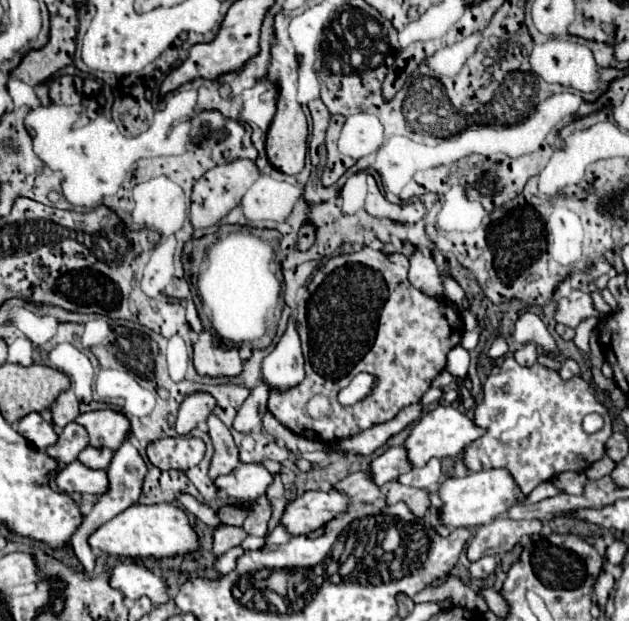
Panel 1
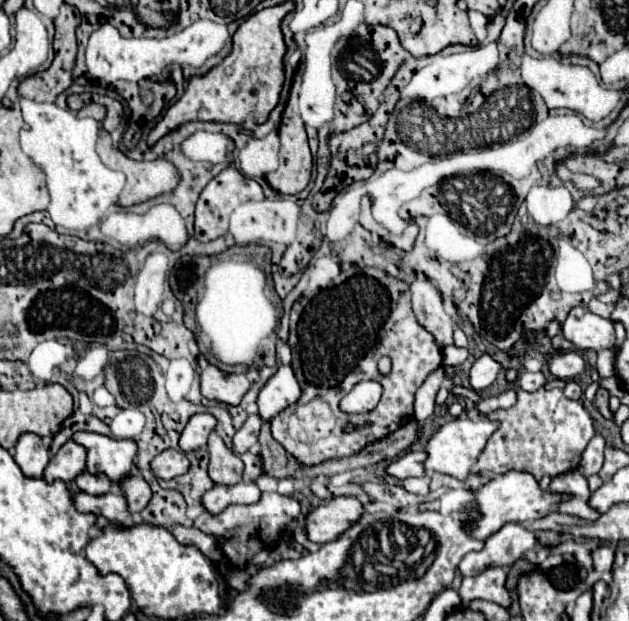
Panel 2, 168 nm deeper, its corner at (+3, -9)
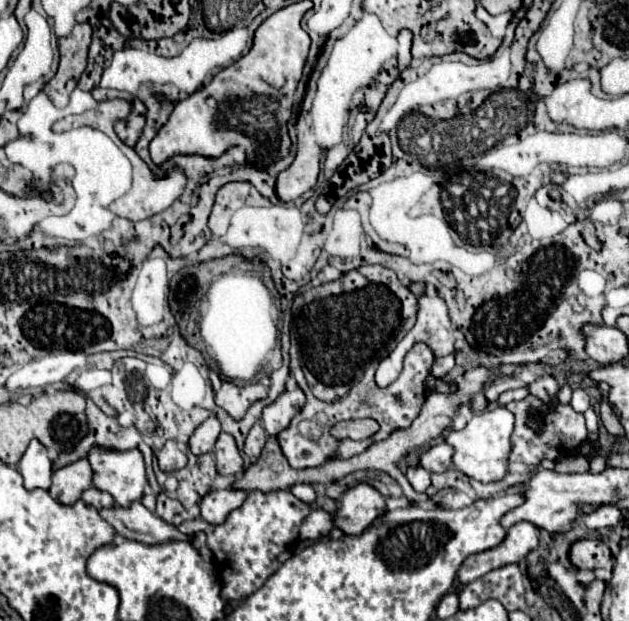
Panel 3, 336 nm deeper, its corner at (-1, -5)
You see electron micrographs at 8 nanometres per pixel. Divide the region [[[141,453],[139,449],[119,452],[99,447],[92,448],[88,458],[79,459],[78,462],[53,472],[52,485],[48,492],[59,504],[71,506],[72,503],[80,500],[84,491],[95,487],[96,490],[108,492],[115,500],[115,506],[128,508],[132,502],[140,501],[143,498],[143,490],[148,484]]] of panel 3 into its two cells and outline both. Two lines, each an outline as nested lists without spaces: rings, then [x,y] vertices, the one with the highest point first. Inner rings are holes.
[[[92,448],[88,455],[89,465],[92,469],[92,483],[96,490],[108,492],[115,500],[115,506],[128,508],[132,502],[143,498],[143,490],[148,484],[143,456],[139,449],[126,451],[105,450],[105,448]]]
[[[83,458],[53,472],[48,492],[59,504],[71,506],[92,487],[92,469],[88,458]]]

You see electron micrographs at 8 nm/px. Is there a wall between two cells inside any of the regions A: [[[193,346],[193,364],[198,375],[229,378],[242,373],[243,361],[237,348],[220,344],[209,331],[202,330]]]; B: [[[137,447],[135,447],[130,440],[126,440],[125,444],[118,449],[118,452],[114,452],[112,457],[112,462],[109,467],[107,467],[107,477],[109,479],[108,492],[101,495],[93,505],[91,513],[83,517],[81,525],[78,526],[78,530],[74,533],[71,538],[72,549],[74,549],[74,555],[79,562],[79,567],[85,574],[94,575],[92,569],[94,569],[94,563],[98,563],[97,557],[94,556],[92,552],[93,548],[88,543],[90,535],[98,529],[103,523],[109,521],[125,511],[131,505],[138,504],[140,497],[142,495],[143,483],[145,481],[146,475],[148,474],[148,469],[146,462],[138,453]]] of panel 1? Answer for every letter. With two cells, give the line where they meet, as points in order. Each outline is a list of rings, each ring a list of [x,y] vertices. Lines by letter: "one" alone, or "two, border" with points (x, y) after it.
A: one
B: one

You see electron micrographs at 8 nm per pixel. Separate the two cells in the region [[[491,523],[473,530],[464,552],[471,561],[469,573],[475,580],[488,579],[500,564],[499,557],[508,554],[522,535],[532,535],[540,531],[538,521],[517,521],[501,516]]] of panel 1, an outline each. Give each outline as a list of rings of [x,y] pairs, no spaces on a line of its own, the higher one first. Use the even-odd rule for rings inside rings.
[[[506,515],[493,520],[473,530],[473,536],[464,550],[469,561],[478,561],[484,556],[499,558],[512,551],[514,545],[522,543],[522,535],[532,535],[540,531],[538,521],[517,521]]]
[[[484,556],[478,561],[471,562],[469,573],[475,580],[488,579],[492,573],[495,573],[496,567],[500,564],[497,556]]]

